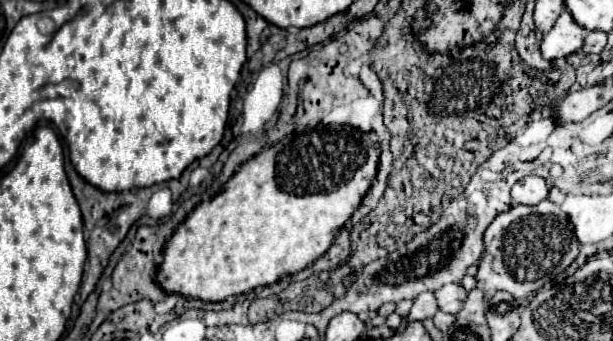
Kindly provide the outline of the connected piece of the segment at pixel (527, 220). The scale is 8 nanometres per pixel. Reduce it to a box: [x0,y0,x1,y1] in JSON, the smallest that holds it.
[477,200,577,300]

